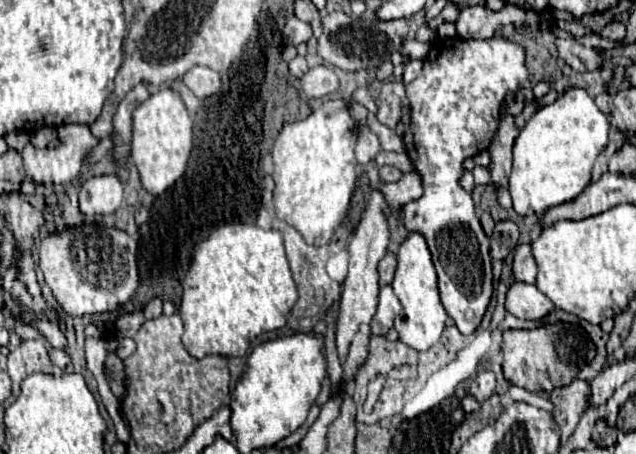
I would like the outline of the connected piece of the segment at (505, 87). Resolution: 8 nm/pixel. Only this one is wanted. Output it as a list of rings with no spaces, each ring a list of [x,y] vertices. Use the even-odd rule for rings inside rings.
[[[440,39],[438,45],[432,43],[430,47],[430,53],[428,53],[428,59],[424,59],[424,69],[422,69],[422,75],[418,75],[412,83],[408,83],[406,91],[408,91],[408,99],[410,99],[410,113],[412,113],[412,119],[410,119],[410,129],[408,133],[404,135],[404,143],[406,147],[410,147],[410,153],[408,157],[412,159],[414,163],[414,169],[422,175],[422,181],[424,181],[424,195],[420,199],[414,199],[410,203],[406,203],[402,209],[404,209],[404,225],[410,229],[410,231],[418,231],[426,237],[428,241],[428,247],[430,247],[430,253],[432,253],[432,261],[436,265],[436,273],[438,273],[438,285],[440,285],[440,297],[442,297],[442,305],[444,309],[448,311],[448,315],[454,319],[456,327],[460,329],[460,333],[464,335],[470,335],[474,333],[474,329],[480,325],[484,313],[486,313],[486,307],[490,303],[490,295],[492,295],[492,261],[490,261],[490,243],[488,243],[488,237],[484,235],[482,231],[482,225],[474,213],[474,201],[470,197],[470,193],[466,193],[460,185],[458,185],[458,179],[462,175],[462,161],[466,157],[474,157],[476,153],[488,149],[496,129],[498,129],[498,121],[500,121],[500,101],[502,97],[506,95],[506,91],[516,91],[518,87],[522,87],[522,83],[526,81],[528,77],[528,71],[526,71],[526,65],[524,65],[524,49],[520,45],[514,45],[506,39],[486,39],[486,41],[456,41],[456,39]]]

